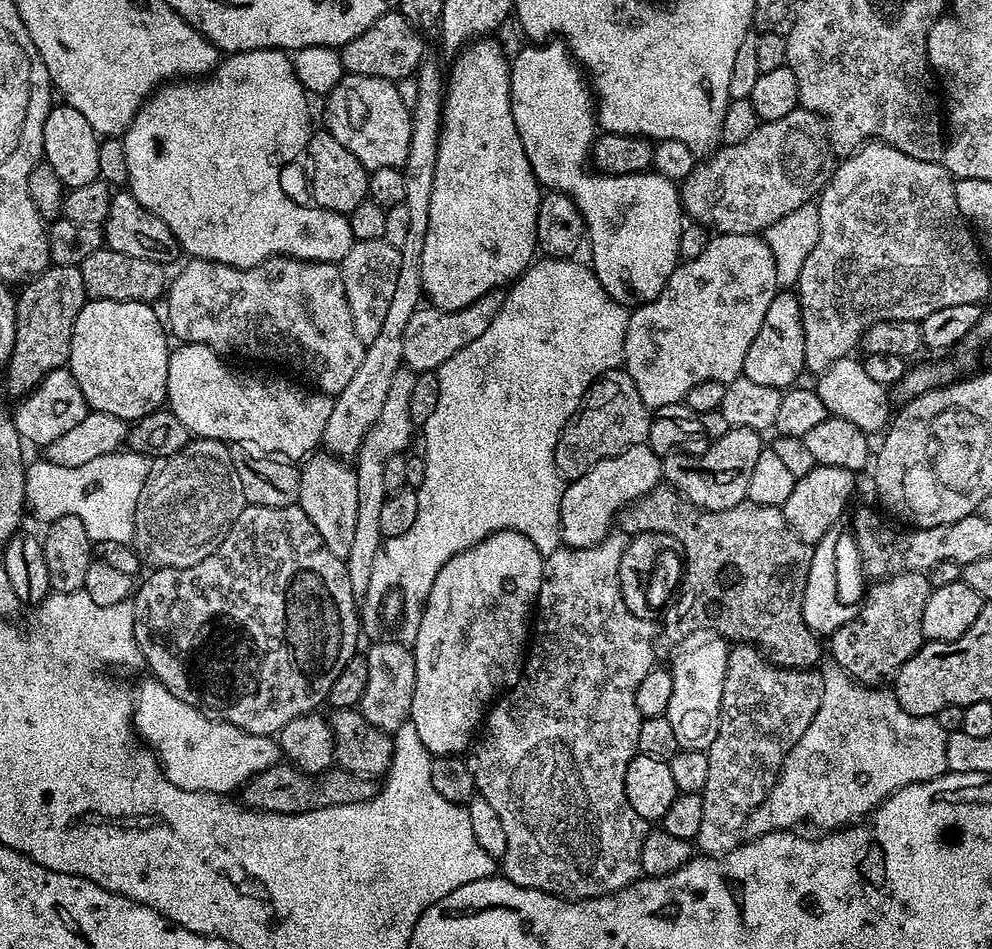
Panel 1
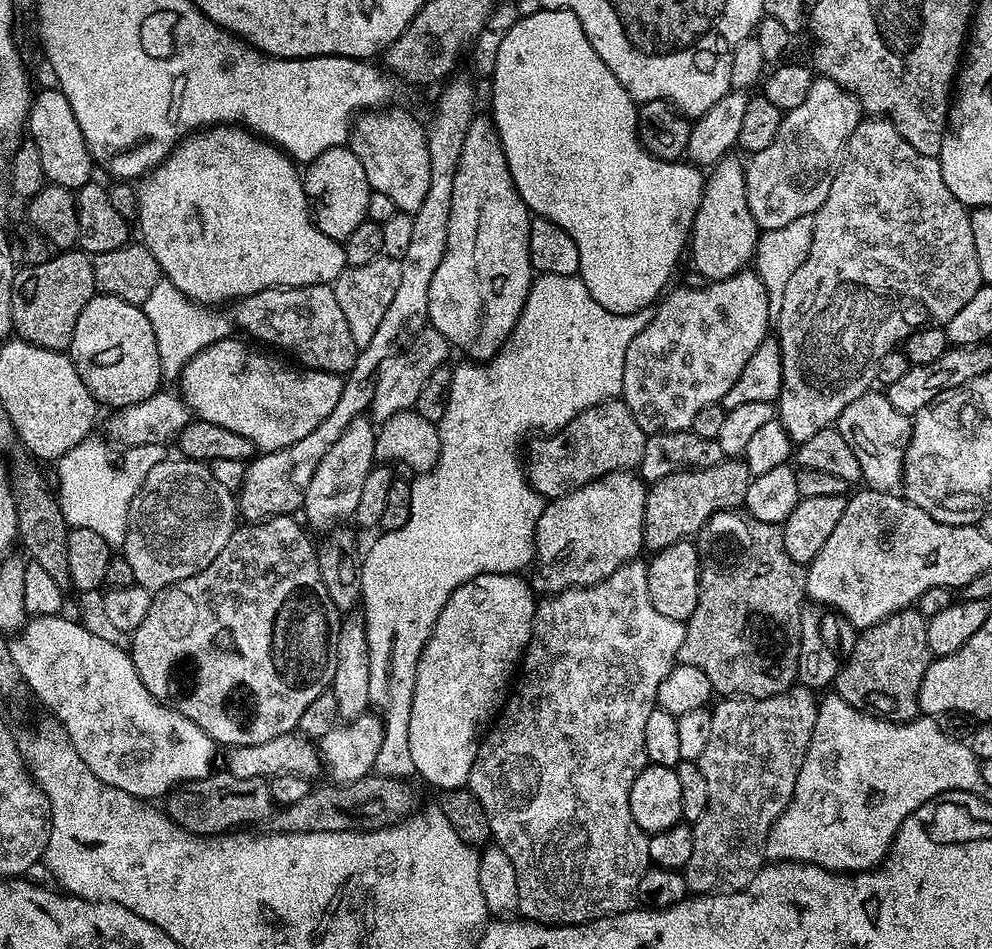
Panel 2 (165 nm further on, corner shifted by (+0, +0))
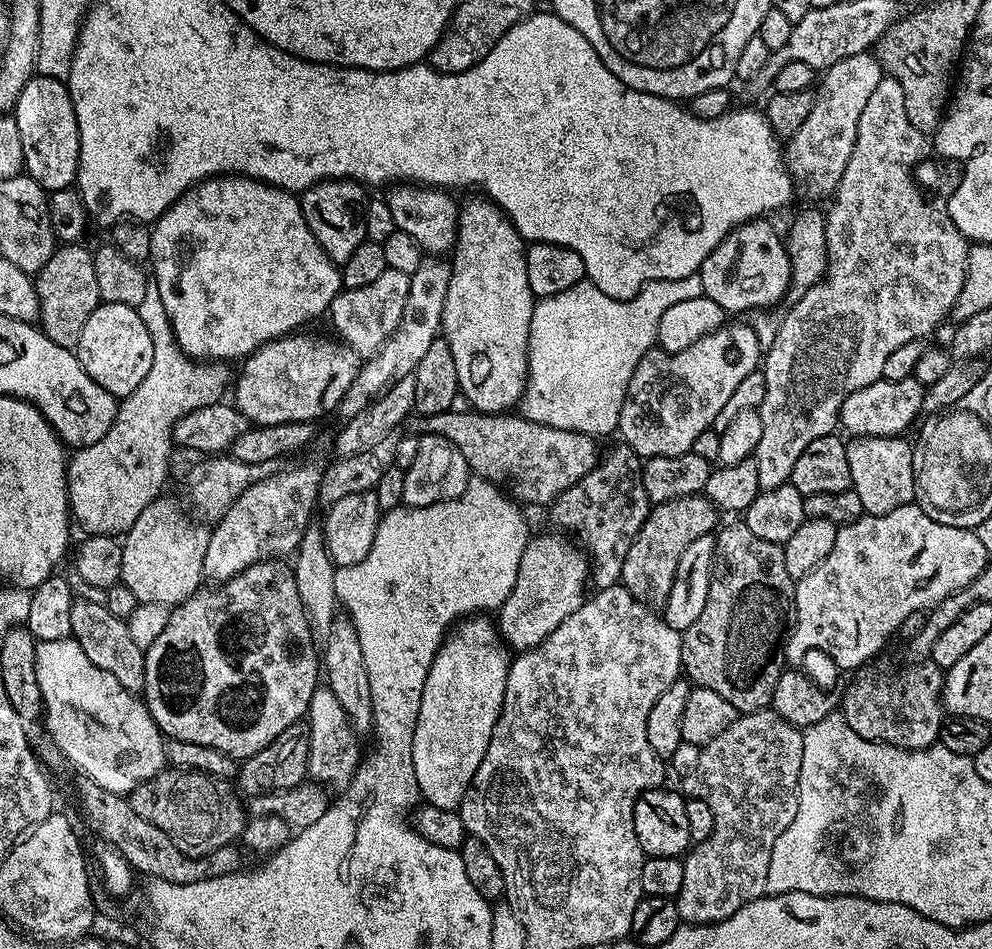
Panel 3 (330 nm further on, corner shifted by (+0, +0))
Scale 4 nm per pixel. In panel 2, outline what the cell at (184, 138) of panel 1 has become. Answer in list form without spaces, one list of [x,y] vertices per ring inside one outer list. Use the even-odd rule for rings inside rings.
[[[218,124],[214,128],[197,130],[192,135],[184,137],[157,168],[153,168],[147,176],[139,181],[136,188],[136,197],[140,203],[140,209],[136,215],[138,225],[140,224],[139,239],[156,256],[157,262],[160,263],[161,273],[167,280],[174,282],[174,286],[178,286],[178,290],[193,302],[203,306],[220,306],[216,304],[222,303],[223,300],[235,302],[244,296],[261,292],[267,288],[295,285],[301,279],[299,272],[300,260],[304,259],[312,260],[312,272],[316,275],[313,277],[317,281],[335,281],[342,267],[341,261],[338,259],[338,241],[322,234],[322,230],[316,228],[316,223],[312,220],[308,196],[304,192],[301,173],[298,168],[296,172],[295,167],[297,168],[297,165],[292,157],[287,156],[283,148],[276,147],[269,140],[257,136],[255,132],[249,132],[243,126]]]

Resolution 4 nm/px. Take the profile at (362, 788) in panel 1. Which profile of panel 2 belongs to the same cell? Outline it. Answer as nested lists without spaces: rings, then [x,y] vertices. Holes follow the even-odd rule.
[[[227,770],[213,771],[201,780],[187,780],[173,788],[166,797],[166,811],[171,820],[194,836],[222,836],[240,830],[243,824],[267,822],[274,811],[271,786],[267,779],[238,778]]]

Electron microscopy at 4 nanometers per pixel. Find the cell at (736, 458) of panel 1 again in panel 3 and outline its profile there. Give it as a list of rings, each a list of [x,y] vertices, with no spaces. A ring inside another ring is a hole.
[[[671,500],[665,504],[655,505],[649,511],[642,530],[636,541],[626,554],[626,562],[620,575],[624,587],[634,594],[643,604],[662,606],[668,601],[670,586],[674,586],[674,574],[678,570],[678,562],[682,558],[682,550],[694,542],[694,538],[705,535],[709,531],[704,520],[688,520],[692,516],[691,503]]]

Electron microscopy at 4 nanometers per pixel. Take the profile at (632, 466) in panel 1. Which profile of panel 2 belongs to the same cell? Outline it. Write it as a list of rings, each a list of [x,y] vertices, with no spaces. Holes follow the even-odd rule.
[[[621,470],[600,476],[594,482],[565,496],[549,499],[536,523],[535,567],[540,567],[540,576],[531,577],[530,583],[537,593],[555,594],[567,588],[586,588],[597,584],[628,561],[637,559],[644,548],[644,519],[649,485],[632,470]]]

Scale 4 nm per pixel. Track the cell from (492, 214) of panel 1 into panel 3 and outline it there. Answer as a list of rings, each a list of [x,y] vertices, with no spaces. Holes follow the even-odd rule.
[[[480,198],[481,200],[463,201],[459,209],[460,222],[456,230],[456,246],[450,256],[452,273],[450,274],[450,286],[446,290],[446,306],[442,310],[442,339],[450,346],[450,354],[454,354],[454,366],[458,369],[458,382],[460,383],[460,396],[468,399],[473,409],[478,412],[490,412],[504,414],[516,403],[524,400],[524,390],[528,387],[528,339],[530,338],[530,318],[534,297],[530,290],[530,278],[526,278],[526,241],[520,235],[520,231],[508,220],[508,216],[498,207],[493,200]]]

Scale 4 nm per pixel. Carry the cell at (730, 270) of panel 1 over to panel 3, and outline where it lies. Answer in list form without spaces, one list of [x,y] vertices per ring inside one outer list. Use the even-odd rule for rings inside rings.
[[[725,322],[710,335],[698,338],[694,346],[686,346],[686,350],[667,353],[663,348],[653,346],[644,355],[642,362],[638,362],[634,378],[630,378],[630,386],[622,402],[619,439],[642,458],[680,456],[684,452],[690,452],[694,442],[698,442],[698,434],[712,427],[714,418],[721,413],[722,406],[726,406],[730,394],[734,394],[735,388],[742,383],[742,378],[746,378],[746,374],[757,371],[761,360],[762,344],[760,348],[756,341],[756,332],[748,324]]]

